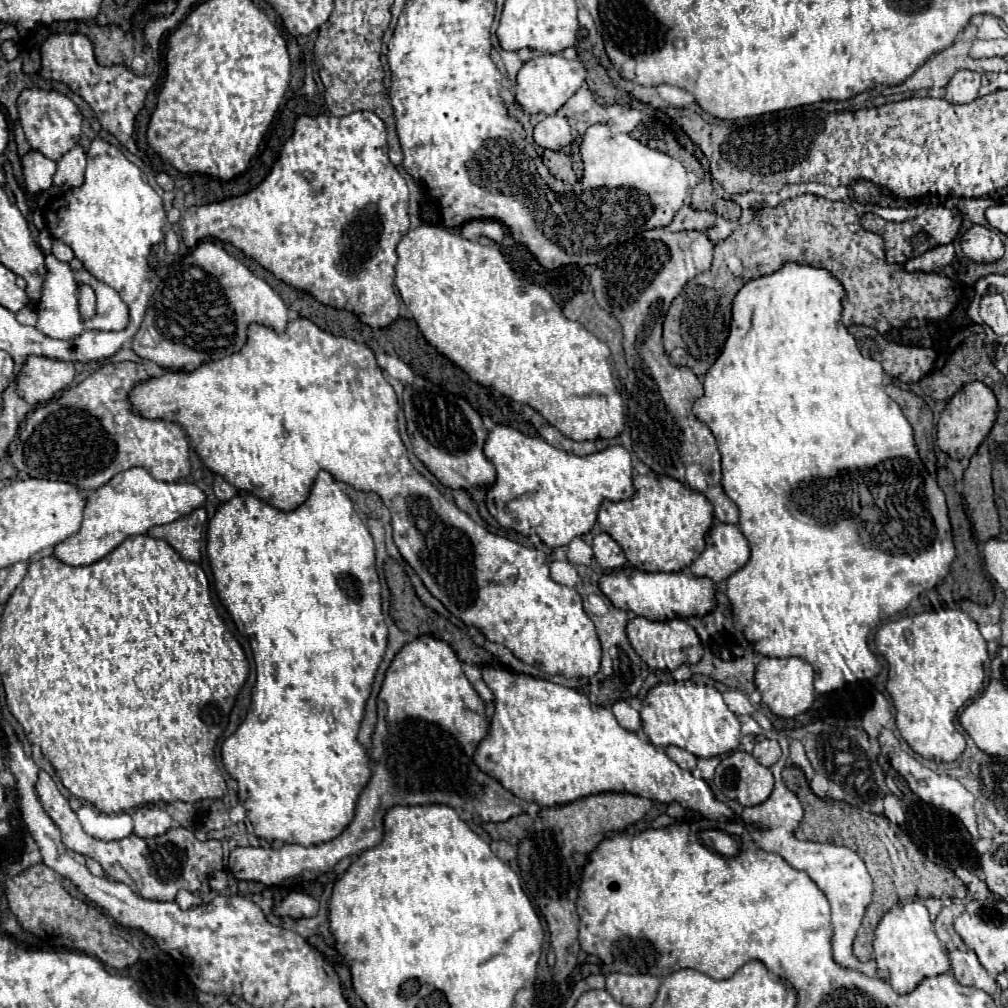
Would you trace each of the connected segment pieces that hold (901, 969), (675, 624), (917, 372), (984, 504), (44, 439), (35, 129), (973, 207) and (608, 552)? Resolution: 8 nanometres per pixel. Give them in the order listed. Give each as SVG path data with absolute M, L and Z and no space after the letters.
M916 899L904 905L892 907L874 929L874 959L884 981L898 993L910 993L922 981L922 977L934 977L950 969L950 959L940 939L932 931L928 909Z
M634 617L626 623L626 635L636 653L638 649L642 649L640 651L642 659L652 669L662 669L664 665L668 671L674 671L680 665L694 665L702 659L702 643L698 633L694 631L692 625L688 625L686 619L680 619L680 617L674 617L668 621L650 621L644 617L644 623L638 623L638 617Z
M850 325L848 331L854 335L862 355L882 363L886 375L900 379L902 383L916 383L930 373L936 351L914 345L898 345L886 341L876 329L864 325Z
M986 443L972 455L968 469L964 471L964 499L970 511L970 519L978 541L988 541L1000 533L1000 521L994 507L992 491L992 463Z
M120 361L120 363L106 363L96 373L88 375L76 387L64 391L58 399L48 401L46 405L38 407L22 425L16 451L10 455L14 467L28 477L40 479L54 479L76 485L82 491L94 491L108 483L116 473L126 471L130 467L146 469L158 481L180 481L190 473L190 459L188 459L188 439L184 429L178 423L168 421L150 421L144 417L134 415L128 393L140 381L146 381L148 373L140 363Z
M24 89L18 97L18 113L20 113L20 123L26 133L28 143L32 149L44 153L52 161L60 161L60 157L76 145L80 139L80 129L82 129L82 113L74 105L74 101L60 93L60 91L46 91L46 89Z
M956 199L956 207L968 213L970 221L984 221L984 211L992 205L992 199Z
M598 533L598 535L594 537L592 549L594 549L594 559L598 561L598 565L600 565L604 571L620 569L620 567L626 565L624 551L620 549L620 545L618 545L608 533Z

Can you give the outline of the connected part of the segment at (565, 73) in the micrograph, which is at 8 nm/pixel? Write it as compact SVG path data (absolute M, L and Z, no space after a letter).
M538 55L522 65L516 77L516 103L530 115L546 113L554 115L584 83L586 69L584 65L576 61L568 61L560 55Z

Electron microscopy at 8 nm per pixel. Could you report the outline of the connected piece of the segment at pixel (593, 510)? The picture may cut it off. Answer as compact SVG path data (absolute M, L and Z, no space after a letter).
M496 425L484 443L484 455L496 467L496 479L486 487L486 507L490 515L506 529L514 529L522 535L536 533L548 547L568 545L574 537L588 533L598 515L598 507L604 499L626 501L634 495L632 485L632 463L630 453L624 447L608 447L604 451L578 457L548 445L542 437L528 437L514 427Z

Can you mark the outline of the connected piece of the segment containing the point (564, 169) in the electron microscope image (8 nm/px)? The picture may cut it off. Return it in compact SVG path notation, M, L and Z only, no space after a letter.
M544 151L542 159L544 159L544 165L548 167L548 171L556 179L560 179L564 183L576 183L576 175L572 171L570 157L566 153L562 153L562 151Z

